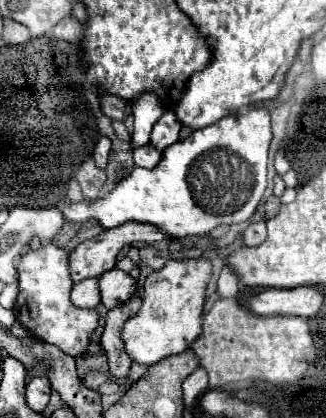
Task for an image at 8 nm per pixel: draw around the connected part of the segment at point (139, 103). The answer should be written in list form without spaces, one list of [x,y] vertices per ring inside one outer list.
[[[145,93],[133,103],[133,117],[135,117],[135,129],[131,135],[133,147],[141,147],[143,143],[149,141],[151,129],[163,113],[165,113],[165,109],[161,107],[161,103],[157,101],[157,97],[153,93]]]

